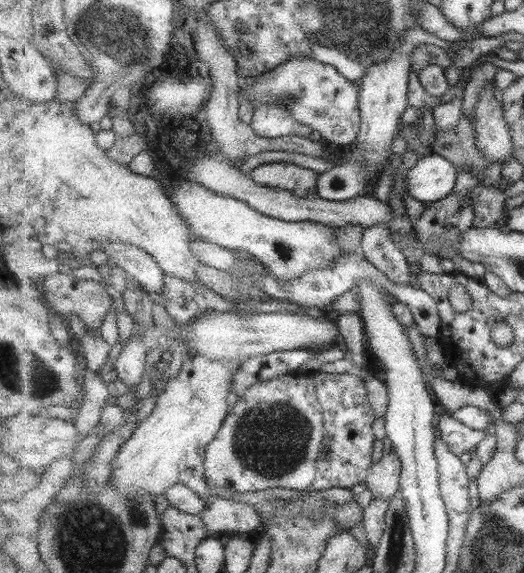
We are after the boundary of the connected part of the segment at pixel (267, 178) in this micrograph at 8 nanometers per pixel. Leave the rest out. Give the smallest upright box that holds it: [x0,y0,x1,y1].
[251,162,319,193]

